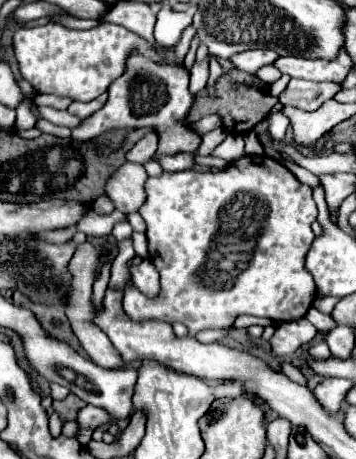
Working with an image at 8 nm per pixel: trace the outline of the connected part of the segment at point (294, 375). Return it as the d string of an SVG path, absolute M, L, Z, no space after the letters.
M284 362L281 365L280 371L283 372L292 381L303 386L307 385L306 377L300 372L298 368L295 368L293 365Z

